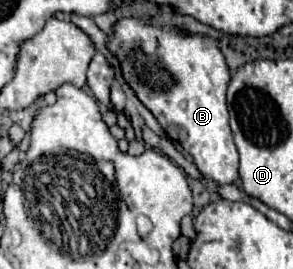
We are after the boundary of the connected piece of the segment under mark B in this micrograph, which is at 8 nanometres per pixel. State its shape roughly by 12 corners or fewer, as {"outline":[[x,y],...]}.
{"outline":[[116,22],[110,50],[204,178],[238,182],[218,42]]}

